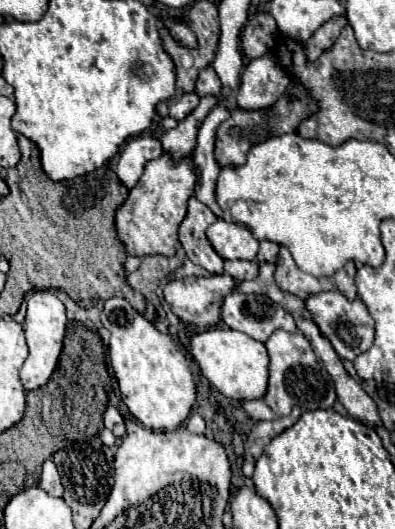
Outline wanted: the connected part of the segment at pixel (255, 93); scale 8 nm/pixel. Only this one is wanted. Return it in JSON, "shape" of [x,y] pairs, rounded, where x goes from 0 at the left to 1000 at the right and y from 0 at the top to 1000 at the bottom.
{"shape":[[[676,100],[656,112],[630,115],[630,123],[620,127],[600,176],[600,198],[625,210],[676,206],[696,191],[706,191],[706,183],[716,183],[732,157],[737,153],[722,130],[686,100]]]}

